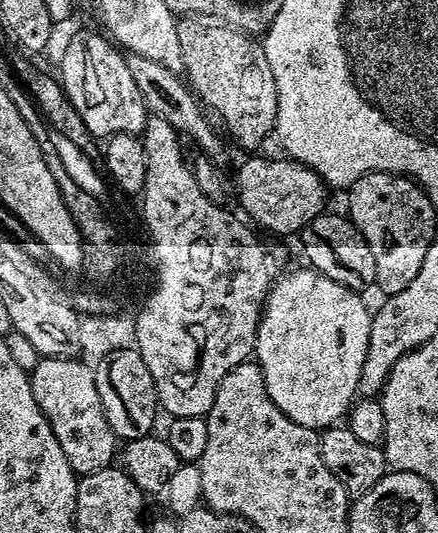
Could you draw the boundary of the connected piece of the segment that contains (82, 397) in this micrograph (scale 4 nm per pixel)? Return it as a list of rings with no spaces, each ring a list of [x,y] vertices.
[[[45,356],[32,367],[30,379],[34,402],[38,402],[38,410],[50,422],[50,430],[54,430],[54,438],[58,438],[58,446],[62,446],[62,454],[66,454],[73,472],[85,476],[109,467],[112,455],[118,452],[118,438],[110,422],[106,422],[93,365],[83,364],[80,358]]]

